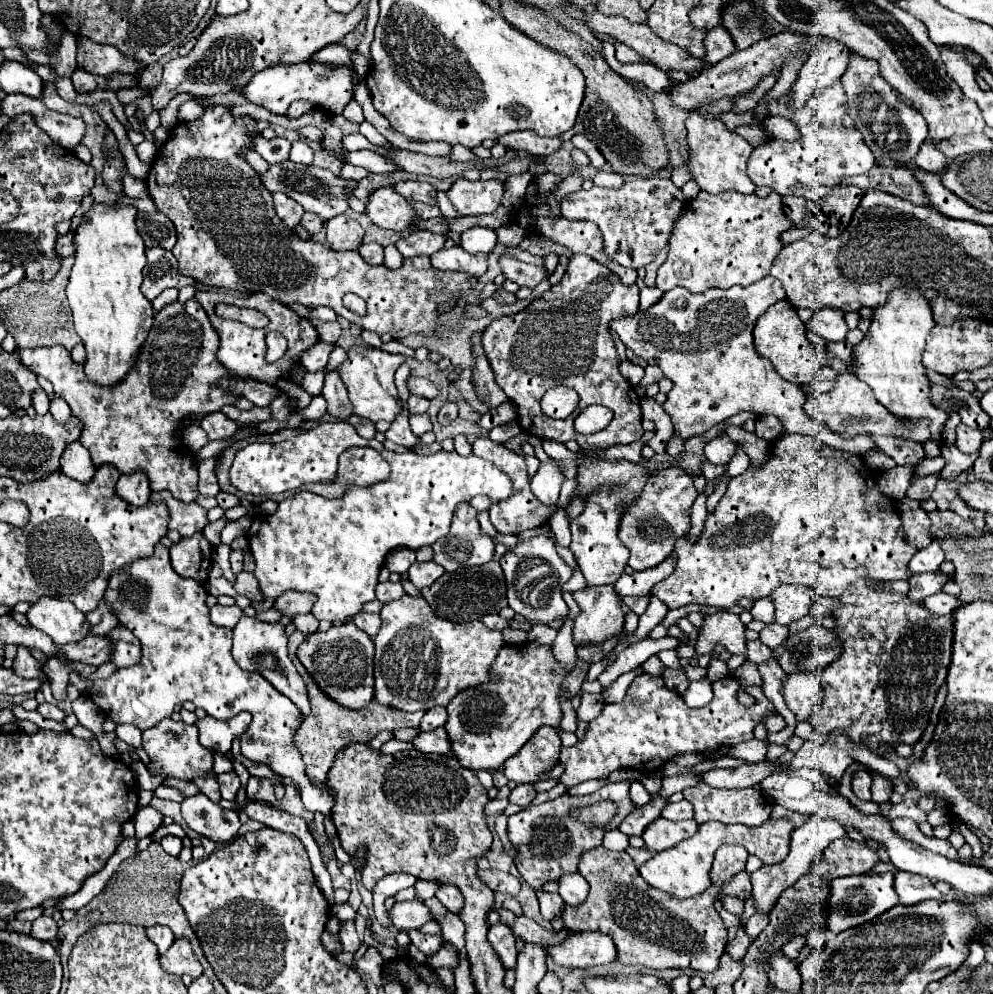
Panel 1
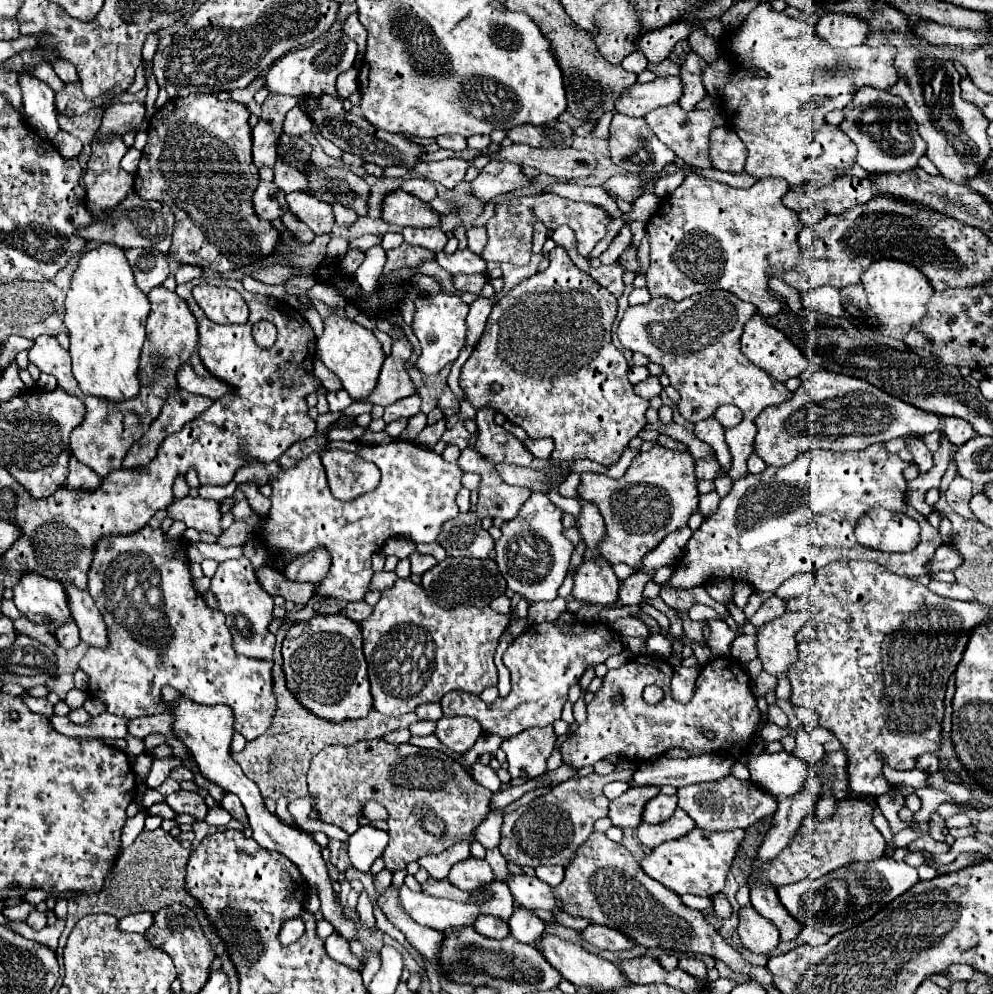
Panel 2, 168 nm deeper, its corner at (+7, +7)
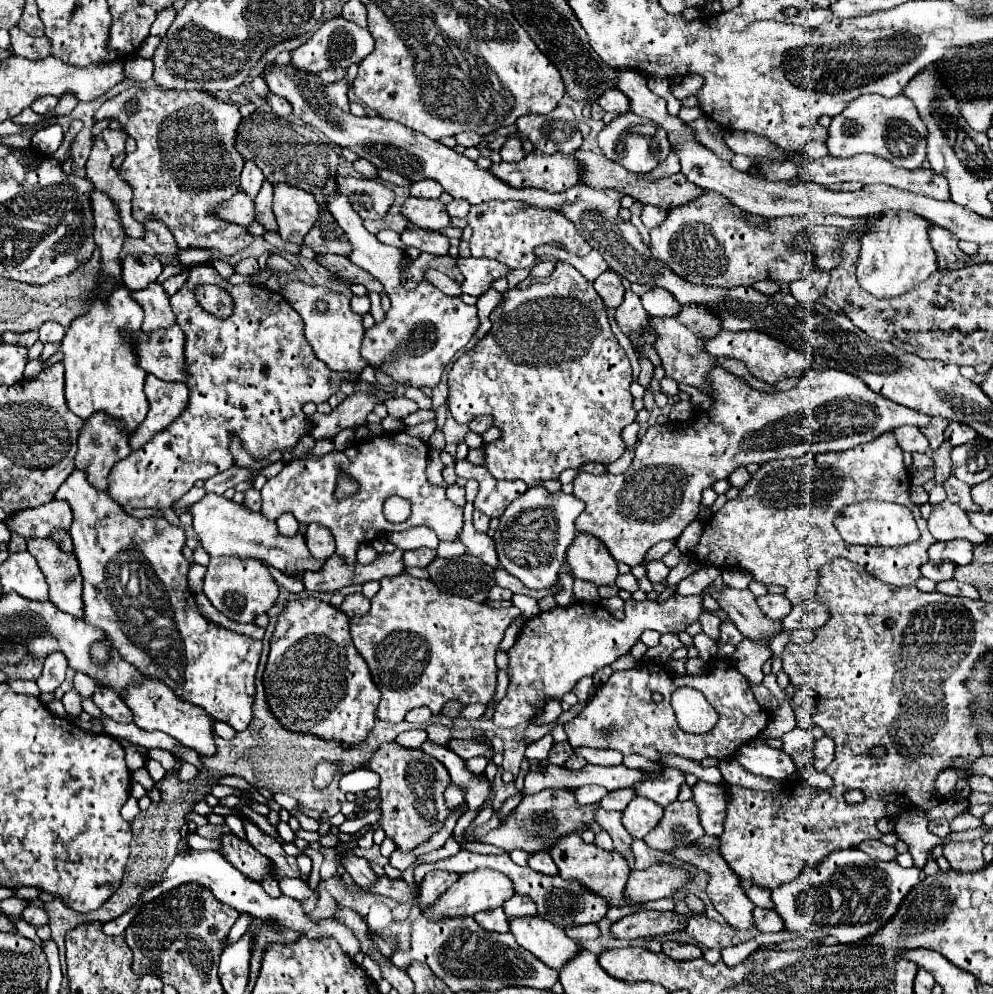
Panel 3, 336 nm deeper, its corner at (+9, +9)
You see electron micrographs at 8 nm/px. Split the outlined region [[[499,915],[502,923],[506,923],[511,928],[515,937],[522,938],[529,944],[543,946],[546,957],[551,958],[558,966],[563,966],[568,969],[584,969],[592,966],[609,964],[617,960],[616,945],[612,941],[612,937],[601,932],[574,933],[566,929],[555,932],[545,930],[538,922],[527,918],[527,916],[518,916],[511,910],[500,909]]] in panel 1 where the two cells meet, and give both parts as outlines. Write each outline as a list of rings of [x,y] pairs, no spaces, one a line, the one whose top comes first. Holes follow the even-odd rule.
[[[500,909],[499,915],[502,923],[506,923],[511,928],[515,937],[522,938],[529,944],[543,946],[544,949],[552,946],[562,945],[562,941],[568,938],[569,931],[566,929],[555,932],[545,930],[538,922],[527,918],[527,916],[518,916],[511,910]]]
[[[571,932],[562,945],[546,948],[545,953],[555,964],[568,969],[590,968],[617,960],[612,937],[601,932]]]

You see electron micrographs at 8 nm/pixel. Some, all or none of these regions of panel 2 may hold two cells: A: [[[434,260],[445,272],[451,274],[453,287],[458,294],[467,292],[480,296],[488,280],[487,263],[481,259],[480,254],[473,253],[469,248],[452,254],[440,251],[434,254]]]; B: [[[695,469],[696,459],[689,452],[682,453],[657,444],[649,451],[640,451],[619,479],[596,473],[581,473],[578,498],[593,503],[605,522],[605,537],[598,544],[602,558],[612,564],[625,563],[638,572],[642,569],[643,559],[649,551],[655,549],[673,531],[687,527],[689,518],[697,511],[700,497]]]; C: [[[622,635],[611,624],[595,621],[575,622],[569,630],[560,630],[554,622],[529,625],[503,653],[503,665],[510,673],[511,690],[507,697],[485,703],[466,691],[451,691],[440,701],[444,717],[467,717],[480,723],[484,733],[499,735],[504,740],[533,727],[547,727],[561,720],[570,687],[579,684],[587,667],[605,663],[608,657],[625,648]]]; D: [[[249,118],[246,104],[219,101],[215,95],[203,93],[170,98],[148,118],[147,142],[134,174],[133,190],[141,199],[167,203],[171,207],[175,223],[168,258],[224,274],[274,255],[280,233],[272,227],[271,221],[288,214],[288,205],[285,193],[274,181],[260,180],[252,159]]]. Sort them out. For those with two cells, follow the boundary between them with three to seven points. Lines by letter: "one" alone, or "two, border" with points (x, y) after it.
A: two, border (451, 274), (471, 273), (481, 274), (486, 277)
B: one
C: one
D: two, border (260, 180), (252, 191), (250, 202), (253, 212), (262, 220), (270, 222)

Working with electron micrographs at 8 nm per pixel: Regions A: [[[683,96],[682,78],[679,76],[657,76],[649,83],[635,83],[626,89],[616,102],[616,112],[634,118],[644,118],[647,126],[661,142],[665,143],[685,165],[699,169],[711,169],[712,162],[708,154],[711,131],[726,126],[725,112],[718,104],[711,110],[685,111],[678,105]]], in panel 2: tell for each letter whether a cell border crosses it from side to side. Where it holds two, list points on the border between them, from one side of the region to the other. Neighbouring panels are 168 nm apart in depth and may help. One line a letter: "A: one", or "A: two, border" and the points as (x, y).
A: two, border (677, 103), (671, 102), (663, 106), (657, 106), (644, 117)

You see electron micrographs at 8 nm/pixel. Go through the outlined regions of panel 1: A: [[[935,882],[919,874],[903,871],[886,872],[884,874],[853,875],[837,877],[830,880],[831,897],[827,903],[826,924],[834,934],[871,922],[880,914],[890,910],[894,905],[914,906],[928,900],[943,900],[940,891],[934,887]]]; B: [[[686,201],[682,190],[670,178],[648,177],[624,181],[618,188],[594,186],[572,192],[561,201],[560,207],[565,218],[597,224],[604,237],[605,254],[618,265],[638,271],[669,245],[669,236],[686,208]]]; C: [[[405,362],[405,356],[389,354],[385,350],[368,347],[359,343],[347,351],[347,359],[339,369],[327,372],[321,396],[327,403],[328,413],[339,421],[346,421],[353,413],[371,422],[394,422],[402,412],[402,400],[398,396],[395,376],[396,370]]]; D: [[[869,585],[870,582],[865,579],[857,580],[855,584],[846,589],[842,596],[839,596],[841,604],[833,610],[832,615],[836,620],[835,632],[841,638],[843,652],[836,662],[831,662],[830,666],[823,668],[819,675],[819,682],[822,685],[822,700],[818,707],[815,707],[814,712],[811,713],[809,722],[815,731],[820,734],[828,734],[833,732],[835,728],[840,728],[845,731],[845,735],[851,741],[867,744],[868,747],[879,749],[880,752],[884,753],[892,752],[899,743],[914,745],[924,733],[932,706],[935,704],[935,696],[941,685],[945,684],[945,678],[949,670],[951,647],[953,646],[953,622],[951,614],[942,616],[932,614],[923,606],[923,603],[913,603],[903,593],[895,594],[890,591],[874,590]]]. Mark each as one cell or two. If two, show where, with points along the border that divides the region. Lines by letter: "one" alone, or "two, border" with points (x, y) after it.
A: two, border (894, 872), (892, 874), (892, 887), (897, 897), (897, 904)
B: one
C: two, border (339, 369), (338, 373), (347, 391), (353, 412)
D: one

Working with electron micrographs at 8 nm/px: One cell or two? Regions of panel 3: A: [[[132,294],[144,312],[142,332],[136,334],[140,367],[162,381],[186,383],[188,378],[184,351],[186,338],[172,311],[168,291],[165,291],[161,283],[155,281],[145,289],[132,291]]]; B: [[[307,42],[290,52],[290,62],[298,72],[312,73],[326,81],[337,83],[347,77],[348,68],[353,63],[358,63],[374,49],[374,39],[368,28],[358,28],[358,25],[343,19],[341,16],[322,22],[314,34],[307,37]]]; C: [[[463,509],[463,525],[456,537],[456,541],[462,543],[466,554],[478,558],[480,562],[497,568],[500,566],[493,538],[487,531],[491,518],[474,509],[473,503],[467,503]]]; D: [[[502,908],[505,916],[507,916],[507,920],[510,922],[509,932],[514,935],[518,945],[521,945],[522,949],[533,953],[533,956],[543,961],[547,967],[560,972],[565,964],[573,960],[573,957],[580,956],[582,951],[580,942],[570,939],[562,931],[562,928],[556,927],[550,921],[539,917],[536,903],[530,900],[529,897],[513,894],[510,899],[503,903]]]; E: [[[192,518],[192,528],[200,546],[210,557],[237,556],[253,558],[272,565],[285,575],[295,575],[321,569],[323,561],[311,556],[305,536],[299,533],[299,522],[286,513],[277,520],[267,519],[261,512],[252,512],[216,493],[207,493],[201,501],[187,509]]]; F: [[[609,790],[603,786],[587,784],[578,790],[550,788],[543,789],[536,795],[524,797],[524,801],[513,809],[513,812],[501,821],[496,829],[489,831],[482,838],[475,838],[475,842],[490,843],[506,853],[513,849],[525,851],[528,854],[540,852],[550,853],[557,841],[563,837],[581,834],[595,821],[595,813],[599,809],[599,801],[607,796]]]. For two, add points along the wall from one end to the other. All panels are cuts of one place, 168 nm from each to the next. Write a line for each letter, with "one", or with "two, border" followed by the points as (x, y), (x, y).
A: two, border (177, 324), (167, 329), (155, 331), (149, 336), (142, 332)
B: two, border (347, 68), (325, 69), (319, 74)
C: two, border (474, 509), (471, 514), (472, 524), (480, 532), (486, 533)
D: two, border (537, 916), (519, 916), (509, 921)
E: two, border (275, 520), (276, 528), (282, 535), (292, 536), (298, 532)
F: two, border (575, 790), (575, 798), (581, 804), (598, 802)

